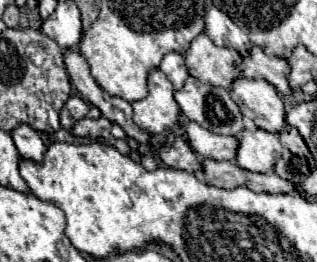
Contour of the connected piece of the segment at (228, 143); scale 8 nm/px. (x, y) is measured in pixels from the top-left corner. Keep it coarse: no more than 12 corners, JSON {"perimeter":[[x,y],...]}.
{"perimeter":[[182,124],[184,140],[200,158],[234,160],[238,140]]}

